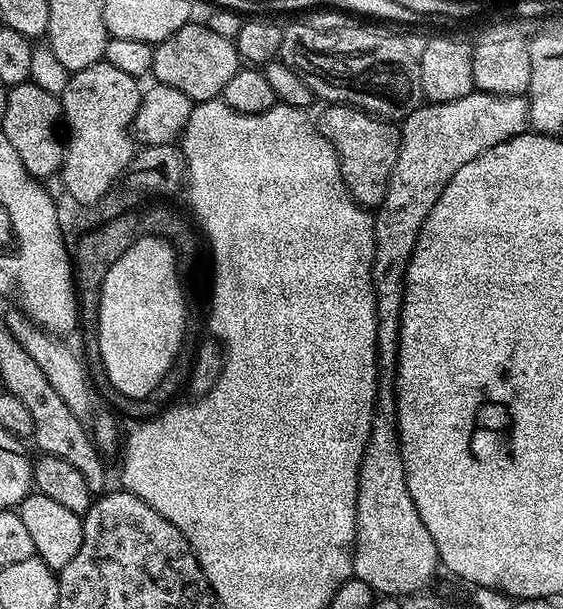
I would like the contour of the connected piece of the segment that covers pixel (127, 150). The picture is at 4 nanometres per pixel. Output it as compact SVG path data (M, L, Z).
M104 59L96 61L91 67L83 67L83 71L72 74L66 89L59 96L63 125L69 128L69 138L64 138L65 158L61 164L59 180L65 184L69 197L81 205L93 205L101 201L109 193L113 180L128 170L135 152L135 141L131 136L131 126L139 111L139 103L143 92L138 78L127 75L111 67Z

